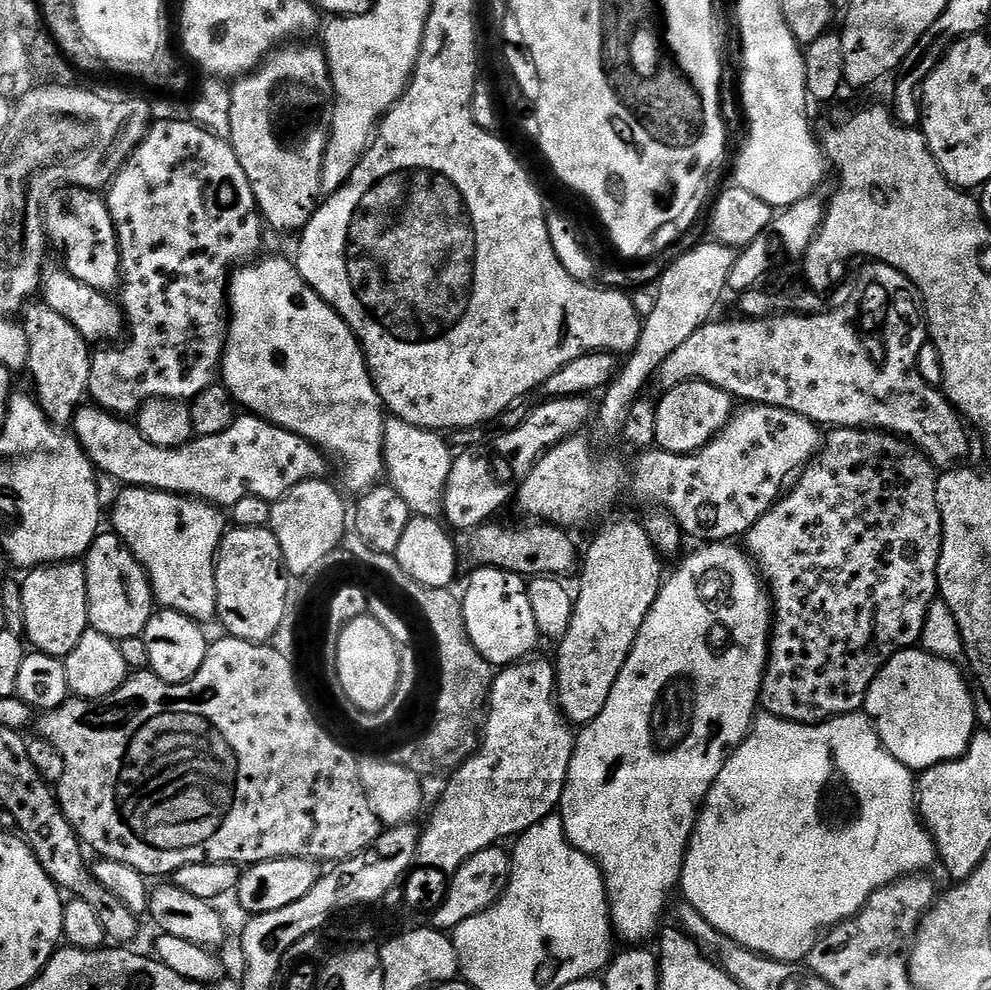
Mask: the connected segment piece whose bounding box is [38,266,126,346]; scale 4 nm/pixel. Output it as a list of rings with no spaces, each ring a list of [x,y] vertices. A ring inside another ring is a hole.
[[[45,267],[38,290],[43,304],[50,306],[50,310],[55,310],[61,318],[66,318],[66,322],[70,322],[70,326],[74,326],[74,330],[78,330],[78,334],[82,334],[82,338],[87,340],[89,345],[104,346],[109,342],[119,341],[125,335],[124,310],[119,303],[111,295],[94,290],[94,286],[78,282],[78,278],[74,278],[67,267]]]

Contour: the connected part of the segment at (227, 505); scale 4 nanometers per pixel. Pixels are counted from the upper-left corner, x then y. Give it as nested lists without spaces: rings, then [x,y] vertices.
[[[82,406],[70,425],[76,440],[84,447],[84,453],[92,460],[97,473],[110,475],[117,485],[130,488],[153,488],[159,492],[173,492],[179,496],[193,496],[195,500],[205,500],[224,510],[231,510],[234,502],[247,496],[257,496],[269,502],[282,499],[289,490],[298,486],[298,482],[319,480],[327,477],[330,460],[315,444],[294,434],[290,430],[280,428],[260,416],[251,414],[237,415],[222,434],[196,436],[181,448],[163,448],[146,442],[139,427],[127,419],[113,416],[105,408]]]

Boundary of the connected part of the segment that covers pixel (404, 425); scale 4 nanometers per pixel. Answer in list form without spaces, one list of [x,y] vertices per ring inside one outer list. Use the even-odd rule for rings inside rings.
[[[389,415],[384,421],[384,471],[386,473],[387,483],[392,485],[394,490],[398,490],[398,494],[402,494],[402,499],[406,501],[406,506],[410,506],[413,517],[421,516],[427,520],[440,520],[444,515],[444,495],[446,494],[446,482],[450,478],[450,470],[452,469],[452,461],[454,459],[453,449],[450,447],[449,441],[445,439],[439,432],[432,432],[428,428],[419,428],[418,426],[410,426],[410,422],[402,422],[397,416]]]

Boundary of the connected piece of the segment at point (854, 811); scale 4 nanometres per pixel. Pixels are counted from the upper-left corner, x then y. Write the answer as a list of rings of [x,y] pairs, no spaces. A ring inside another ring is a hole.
[[[757,715],[751,732],[726,762],[726,766],[722,766],[722,774],[718,774],[714,786],[708,791],[708,797],[704,799],[704,807],[696,819],[696,828],[684,859],[683,883],[688,883],[696,891],[694,903],[702,918],[706,918],[706,922],[710,922],[710,926],[722,934],[734,938],[740,947],[749,948],[772,960],[791,964],[803,961],[823,933],[857,916],[879,888],[885,888],[903,876],[927,873],[928,867],[937,863],[936,844],[920,819],[916,802],[917,783],[912,769],[898,762],[898,758],[884,749],[884,743],[867,715],[835,716],[823,724],[795,724],[777,716]]]

